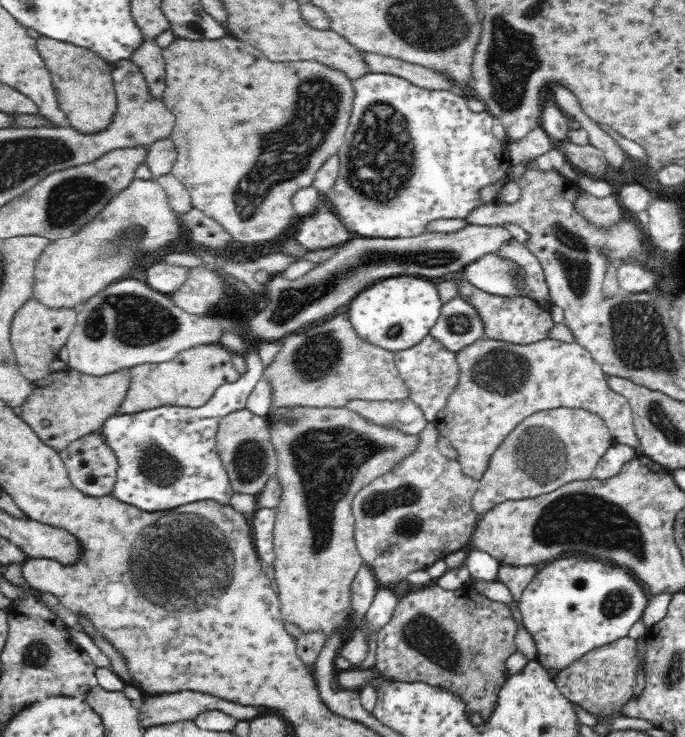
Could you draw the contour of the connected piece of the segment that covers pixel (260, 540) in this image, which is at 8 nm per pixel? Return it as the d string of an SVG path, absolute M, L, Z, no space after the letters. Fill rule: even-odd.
M258 508L258 512L250 518L252 538L258 552L258 558L272 566L276 558L274 550L274 528L276 528L276 510L274 508Z

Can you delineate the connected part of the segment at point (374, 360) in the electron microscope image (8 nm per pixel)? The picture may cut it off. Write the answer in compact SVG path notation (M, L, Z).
M344 316L288 334L280 344L280 352L264 368L264 380L272 390L272 408L346 408L350 400L396 402L410 398L412 390L400 376L396 352L364 342Z

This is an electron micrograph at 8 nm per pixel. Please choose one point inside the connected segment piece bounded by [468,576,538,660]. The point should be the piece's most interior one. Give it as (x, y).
(496, 591)

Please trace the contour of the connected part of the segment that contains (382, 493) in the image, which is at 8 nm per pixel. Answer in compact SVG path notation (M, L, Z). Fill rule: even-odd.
M428 422L428 426L418 434L418 444L414 446L414 450L408 456L404 456L400 464L394 466L390 472L364 486L352 502L352 512L356 518L356 548L362 556L362 564L370 568L380 588L394 586L412 572L428 570L434 562L444 560L450 552L466 550L480 522L480 516L472 508L472 496L476 494L480 482L464 474L458 460L448 458L440 452L438 434L440 432L436 422Z

